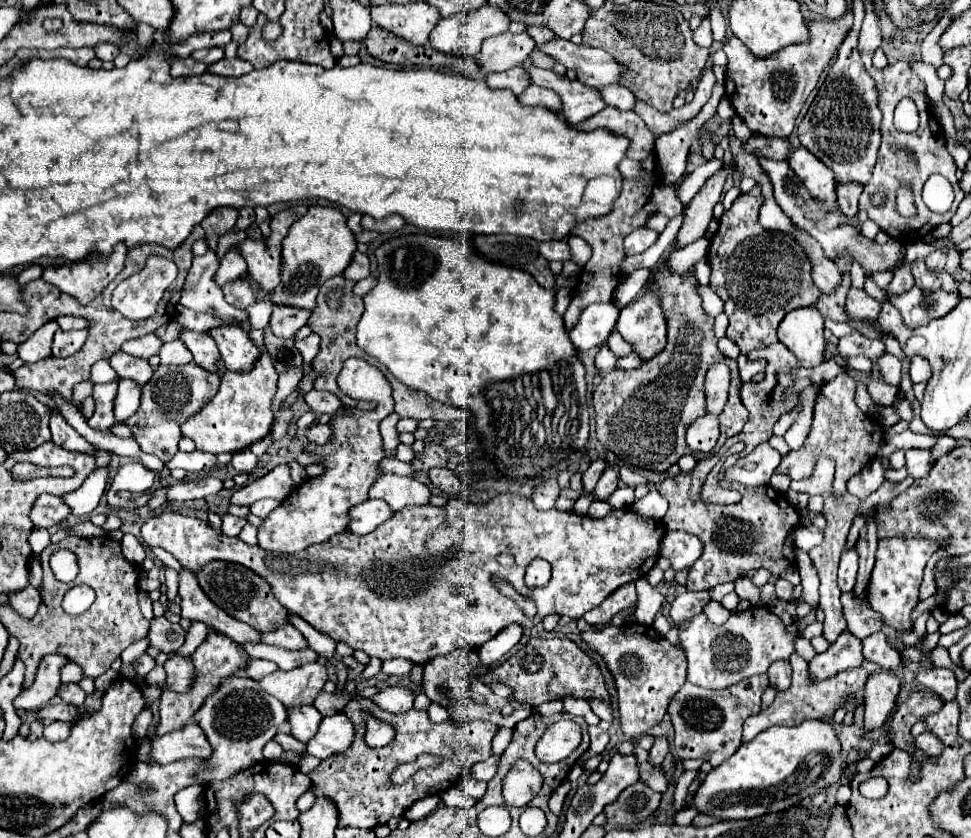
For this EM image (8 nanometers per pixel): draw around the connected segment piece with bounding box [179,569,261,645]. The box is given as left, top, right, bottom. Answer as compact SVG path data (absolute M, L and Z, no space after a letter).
M183 569L179 573L179 597L181 597L181 617L191 621L203 621L211 629L231 637L235 643L261 643L261 633L247 623L241 623L217 607L199 587L197 579Z

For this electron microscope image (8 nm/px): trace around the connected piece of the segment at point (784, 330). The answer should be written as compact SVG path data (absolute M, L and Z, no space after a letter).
M813 305L787 313L779 323L777 335L779 341L799 359L801 367L813 369L823 363L823 317Z

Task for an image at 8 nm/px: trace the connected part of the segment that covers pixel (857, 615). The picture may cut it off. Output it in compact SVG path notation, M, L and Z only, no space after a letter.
M845 592L841 595L841 603L845 609L845 619L847 619L847 629L855 633L855 637L865 639L867 635L879 631L883 627L883 617L877 615L869 607L861 607L855 603L853 593Z

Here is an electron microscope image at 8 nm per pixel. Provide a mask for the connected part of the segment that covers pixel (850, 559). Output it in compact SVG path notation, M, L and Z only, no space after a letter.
M857 547L845 549L843 555L841 555L841 565L839 565L839 587L841 587L841 591L851 591L853 589L857 569L859 569Z

